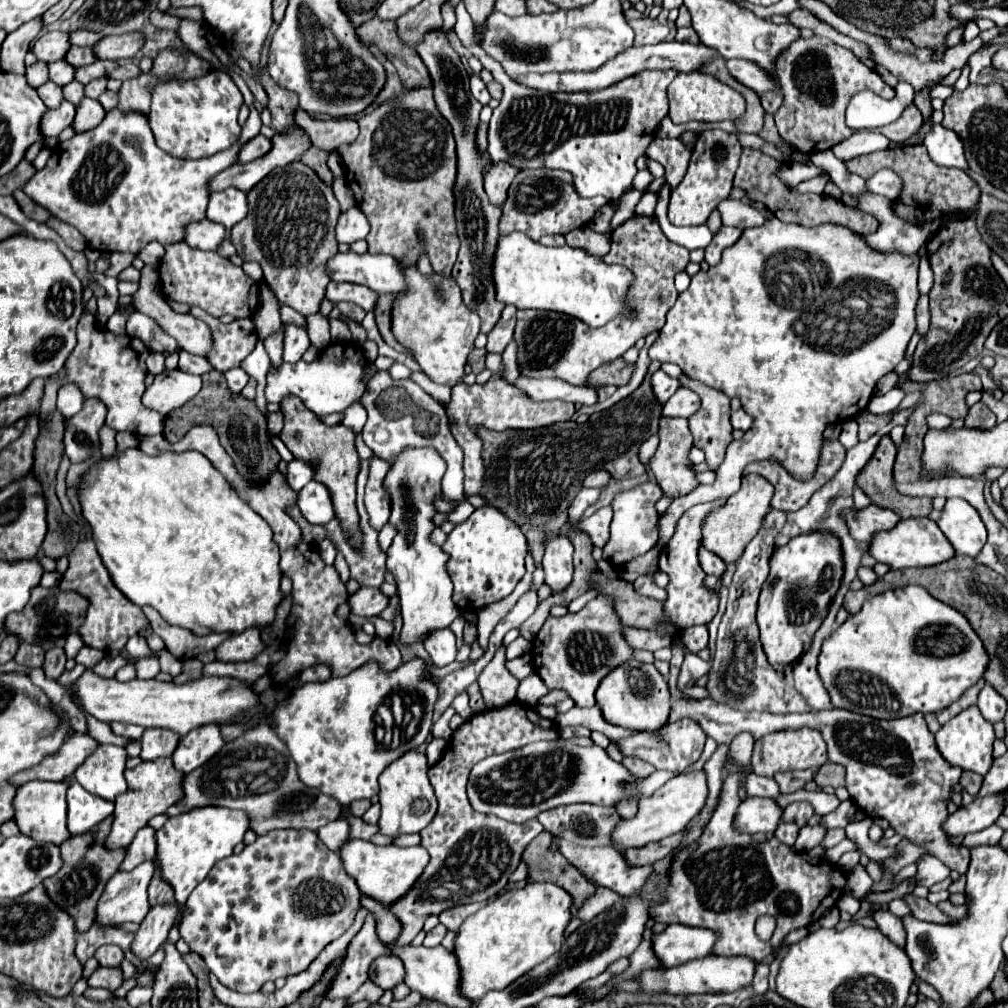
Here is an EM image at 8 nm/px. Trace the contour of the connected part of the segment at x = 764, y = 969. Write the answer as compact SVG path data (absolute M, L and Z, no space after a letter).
M759 964L755 970L755 976L752 980L751 986L755 991L755 994L764 994L768 988L768 977L769 977L769 965Z

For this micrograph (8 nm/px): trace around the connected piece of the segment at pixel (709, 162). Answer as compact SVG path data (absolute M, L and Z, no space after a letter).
M705 130L703 134L699 134L699 138L693 146L693 152L691 152L689 168L687 168L681 184L671 192L669 222L675 226L705 224L711 210L717 208L717 204L721 200L727 200L727 196L731 194L741 152L743 152L743 148L735 134L729 134L725 130Z

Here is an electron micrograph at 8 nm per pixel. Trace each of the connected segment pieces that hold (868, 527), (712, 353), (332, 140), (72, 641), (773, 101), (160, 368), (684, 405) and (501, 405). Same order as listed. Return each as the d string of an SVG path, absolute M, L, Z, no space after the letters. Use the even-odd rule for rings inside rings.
M869 504L867 508L849 508L849 512L843 512L845 522L849 524L851 536L861 544L869 542L873 532L889 530L899 522L899 516L893 510L877 508L875 504Z
M771 218L759 228L745 228L741 238L723 252L721 264L691 277L687 290L679 294L675 306L667 312L667 322L659 330L659 338L649 348L649 358L657 362L673 362L683 370L685 376L699 380L715 390L721 390L729 398L739 398L743 410L755 418L755 424L739 442L729 444L725 462L719 466L717 478L711 486L701 486L673 500L665 518L661 520L661 546L665 546L675 532L675 524L681 518L681 512L689 510L699 502L729 498L731 494L739 492L739 476L743 474L743 468L753 460L775 458L795 478L807 480L813 476L823 430L827 428L827 424L843 422L863 412L875 392L877 380L891 372L905 356L905 348L915 332L915 304L919 300L917 268L917 256L907 258L901 254L875 252L863 242L859 234L851 232L849 228L835 224L805 228L799 224L785 224L777 218ZM854 279L877 280L891 286L895 294L893 322L891 304L885 304L881 308L871 308L871 322L865 322L865 326L861 322L861 332L839 334L835 328L831 332L821 330L819 326L823 318L819 318L817 308L821 308L829 300L829 296L833 296L837 284L845 284Z
M298 108L294 113L297 126L305 128L313 146L333 152L341 144L349 144L359 134L359 124L353 118L335 118L335 116L321 115L314 118L313 114Z
M73 632L73 634L67 638L67 642L65 642L65 654L67 654L67 658L75 658L77 652L79 652L83 646L85 646L85 642L81 640L81 636L79 636L77 632Z
M765 92L765 94L761 94L761 104L763 104L763 110L767 114L775 114L777 108L781 106L781 102L783 102L781 92Z
M151 352L151 356L147 358L147 371L148 373L156 376L165 371L165 362L161 363L159 360L159 352Z
M681 386L681 388L671 396L671 400L663 406L663 416L689 418L691 414L695 414L695 412L699 410L699 404L701 404L699 396L697 396L693 390Z
M491 377L484 384L466 385L464 382L453 386L451 390L451 402L447 404L447 416L453 420L453 436L457 444L465 452L465 494L479 494L483 484L485 466L481 460L481 440L475 434L477 424L485 424L485 428L502 432L508 429L542 428L559 422L571 420L575 413L575 407L571 403L561 400L547 402L533 402L526 394L506 381Z

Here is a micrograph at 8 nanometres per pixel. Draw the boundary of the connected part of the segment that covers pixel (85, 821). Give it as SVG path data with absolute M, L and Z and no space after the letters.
M73 782L67 790L67 806L69 806L67 828L73 836L89 832L101 820L111 816L115 808L113 802L107 802L107 800L101 800L99 796L89 794L77 782Z

